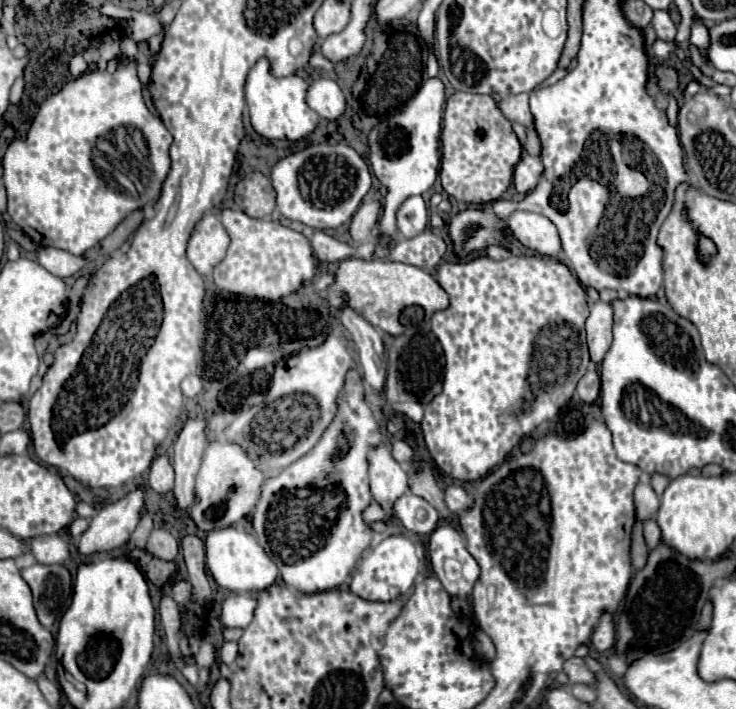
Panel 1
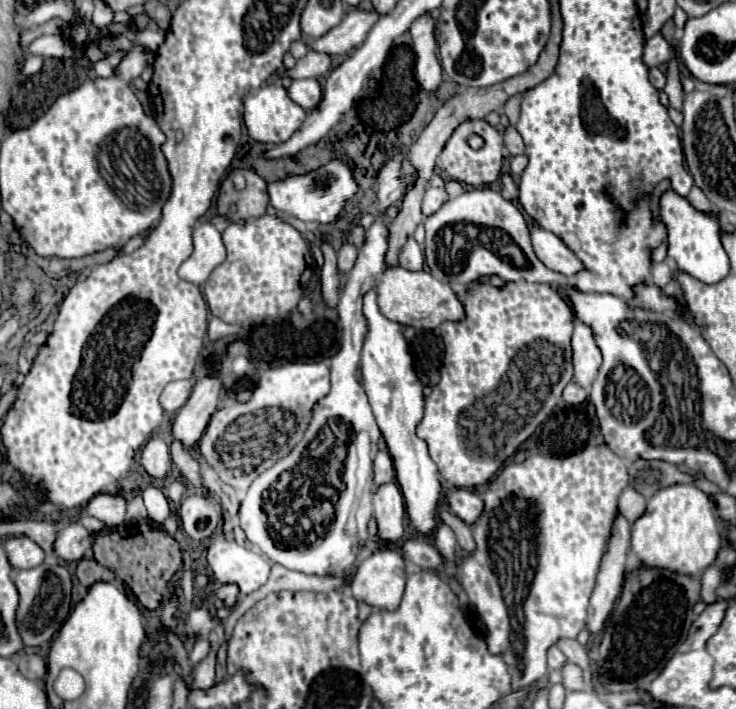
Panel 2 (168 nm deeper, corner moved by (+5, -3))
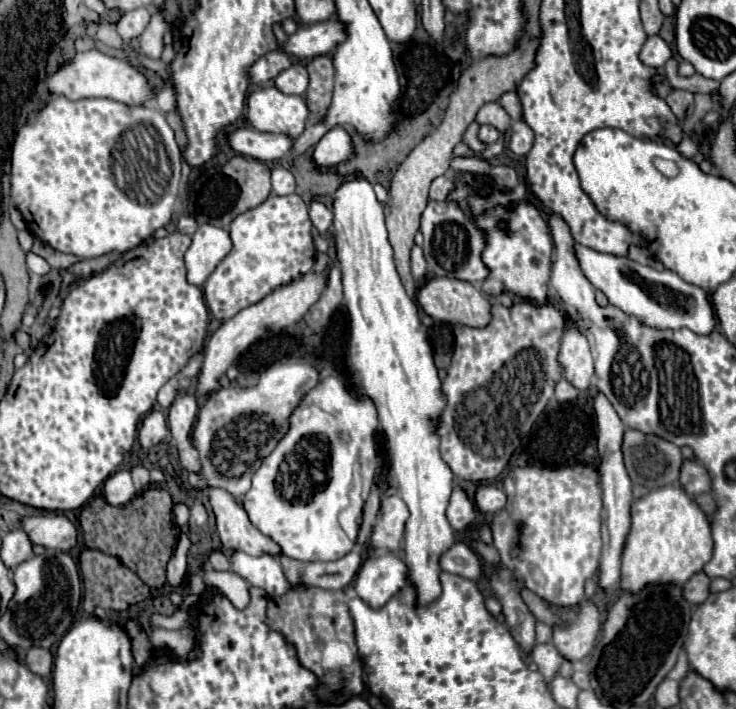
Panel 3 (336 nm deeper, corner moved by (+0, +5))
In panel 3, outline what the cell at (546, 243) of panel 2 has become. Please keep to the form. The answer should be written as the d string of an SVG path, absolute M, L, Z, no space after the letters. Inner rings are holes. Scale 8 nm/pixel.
M573 244L575 256L579 260L579 266L583 274L589 278L589 282L603 290L609 302L617 308L621 308L625 314L637 316L643 324L655 326L659 330L663 328L689 328L697 334L709 334L715 328L715 314L709 302L709 294L685 282L675 274L673 270L655 270L651 266L641 266L633 262L631 258L619 258L611 254L601 254L591 248L585 248L581 244Z

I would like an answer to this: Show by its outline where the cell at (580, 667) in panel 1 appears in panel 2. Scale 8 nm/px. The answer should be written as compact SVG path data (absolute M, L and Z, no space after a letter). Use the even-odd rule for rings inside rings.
M550 646L548 648L548 668L550 670L560 670L564 664L566 664L566 656L556 646Z

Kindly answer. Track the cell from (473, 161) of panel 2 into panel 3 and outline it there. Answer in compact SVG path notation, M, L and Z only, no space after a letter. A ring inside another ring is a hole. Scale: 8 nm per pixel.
M483 124L483 126L479 126L477 136L479 136L479 140L481 140L483 144L493 144L493 142L497 142L497 140L499 140L499 136L501 136L501 134L499 134L499 130L497 130L497 128Z

